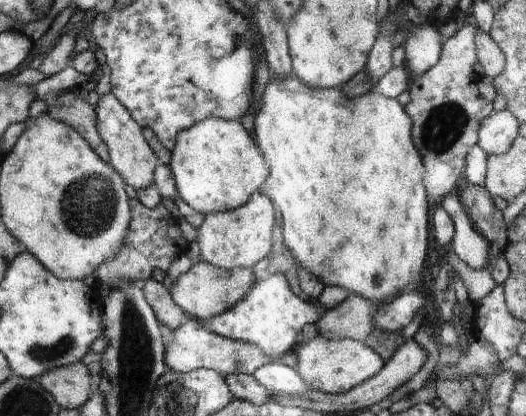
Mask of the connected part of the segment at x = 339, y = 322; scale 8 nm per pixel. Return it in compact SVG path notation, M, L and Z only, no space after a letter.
M350 294L347 299L342 301L342 304L336 308L328 309L316 322L319 334L327 339L349 338L360 342L365 342L370 332L377 326L375 316L381 310L381 306L386 306L390 300L386 302L374 302L373 300L364 300L364 297Z

